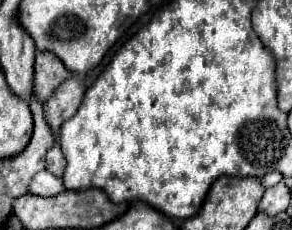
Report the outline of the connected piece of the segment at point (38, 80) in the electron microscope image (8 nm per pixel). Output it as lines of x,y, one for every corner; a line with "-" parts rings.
37,51
35,55
35,75
33,75
33,93
37,99
47,101
53,91
71,77
71,71
51,53
51,51

